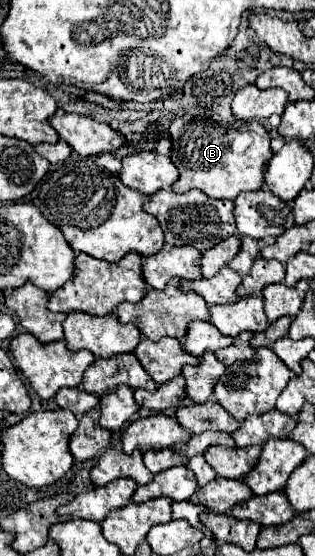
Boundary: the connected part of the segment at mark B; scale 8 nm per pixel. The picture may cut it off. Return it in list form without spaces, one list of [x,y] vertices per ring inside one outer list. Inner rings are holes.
[[[174,115],[170,123],[170,139],[172,161],[179,171],[179,179],[172,187],[176,193],[200,189],[212,199],[236,199],[238,193],[256,191],[264,183],[264,171],[272,157],[272,149],[270,135],[258,121],[250,121],[240,129],[228,129],[210,119],[198,121],[198,117]],[[206,177],[218,177],[218,181],[212,185]]]

